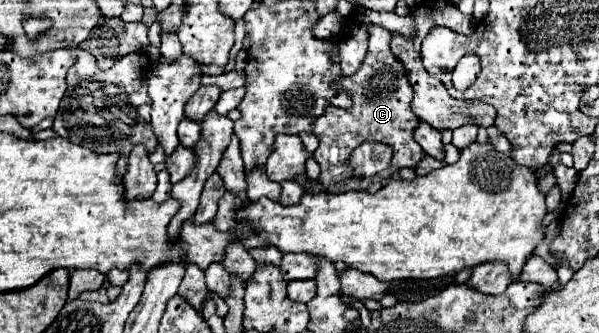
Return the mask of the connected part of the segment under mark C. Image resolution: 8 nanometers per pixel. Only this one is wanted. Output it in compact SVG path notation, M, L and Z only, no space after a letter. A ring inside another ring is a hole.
M371 26L367 28L369 34L369 50L365 56L363 66L359 68L359 74L355 78L341 78L339 86L343 90L349 90L353 98L351 110L341 110L335 106L329 106L321 118L313 124L313 134L321 140L319 148L315 150L313 158L321 166L319 182L325 192L341 192L341 190L365 190L371 182L381 182L383 178L389 178L393 172L405 168L405 166L417 166L425 154L421 152L421 146L413 138L413 130L419 124L415 114L411 112L411 98L413 90L407 80L405 68L399 60L395 60L389 42L391 32L383 26ZM363 142L381 142L393 148L393 158L387 170L371 176L371 178L357 178L357 184L341 184L349 182L353 178L353 172L349 170L349 158L351 152L361 146Z

